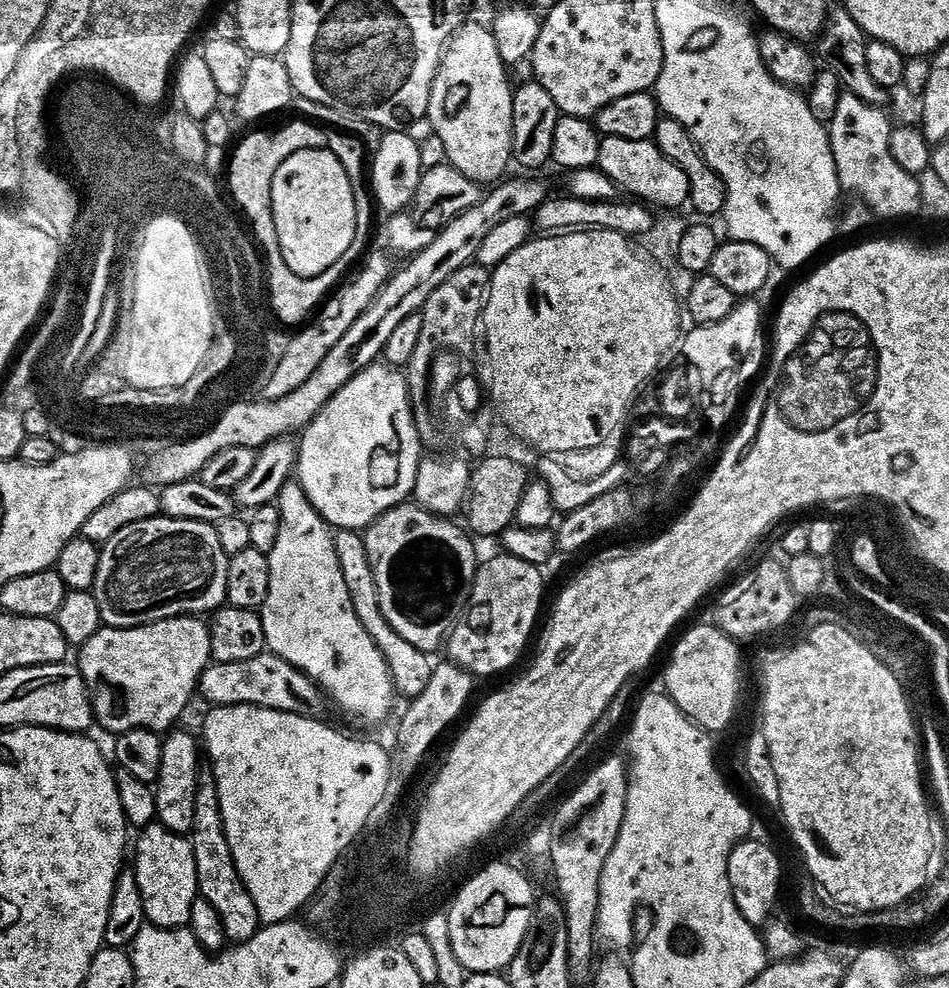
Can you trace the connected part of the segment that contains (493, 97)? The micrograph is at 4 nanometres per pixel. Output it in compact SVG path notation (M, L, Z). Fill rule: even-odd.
M465 22L461 24L451 44L448 45L440 69L434 78L434 86L430 94L427 123L432 123L431 131L446 146L447 163L479 186L492 186L505 179L504 171L508 163L513 163L512 131L514 130L514 114L512 113L513 85L508 85L509 69L504 59L498 54L498 46L492 37L491 27ZM452 100L456 103L457 112L448 112L452 108Z

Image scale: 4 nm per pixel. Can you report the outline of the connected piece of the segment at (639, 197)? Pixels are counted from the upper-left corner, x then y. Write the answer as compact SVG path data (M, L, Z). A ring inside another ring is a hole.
M603 137L598 167L613 180L621 193L629 192L632 195L629 197L653 209L680 208L689 203L690 178L686 178L682 166L674 166L674 162L670 162L670 158L666 158L652 140L630 142L626 138Z

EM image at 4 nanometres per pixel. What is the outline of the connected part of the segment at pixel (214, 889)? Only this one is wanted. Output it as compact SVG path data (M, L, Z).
M211 774L200 777L200 785L196 791L196 809L194 810L194 826L190 833L194 846L194 866L198 866L198 886L200 896L218 910L218 918L222 918L225 937L233 945L239 946L254 939L262 927L260 911L250 898L250 890L242 882L238 874L238 866L234 862L234 854L230 850L230 842L224 833L224 819L220 813L220 799L216 793L216 780Z

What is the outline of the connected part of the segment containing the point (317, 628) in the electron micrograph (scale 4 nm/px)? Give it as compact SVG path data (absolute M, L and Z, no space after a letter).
M289 482L284 485L278 497L278 507L280 510L280 525L278 526L278 542L274 542L274 550L268 553L270 562L270 594L266 594L266 602L263 608L259 609L262 618L262 626L266 630L267 651L280 656L286 662L294 665L299 672L305 672L315 684L320 685L326 693L327 699L332 700L338 707L349 712L356 720L362 720L368 724L380 724L392 712L392 696L394 688L390 683L387 667L378 655L372 640L366 634L362 622L358 622L358 614L354 614L354 604L350 598L350 590L346 590L346 578L342 578L342 566L338 562L338 550L336 549L336 537L333 529L320 517L320 511L310 502L310 498L304 492L303 486L299 482Z

